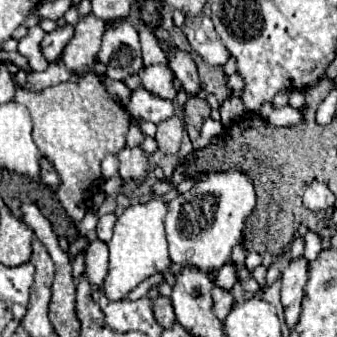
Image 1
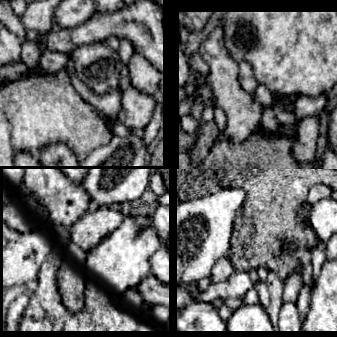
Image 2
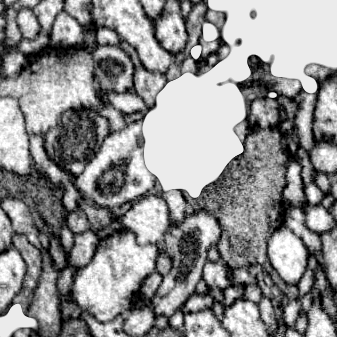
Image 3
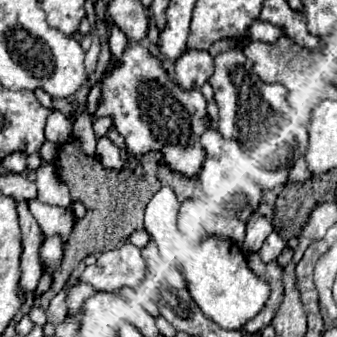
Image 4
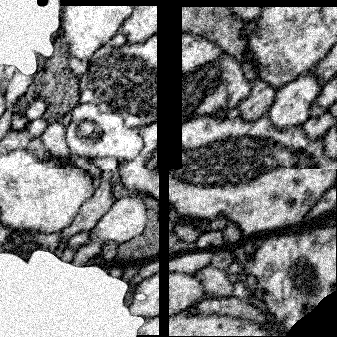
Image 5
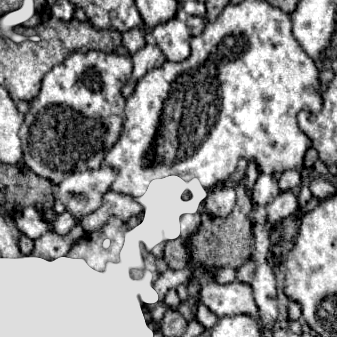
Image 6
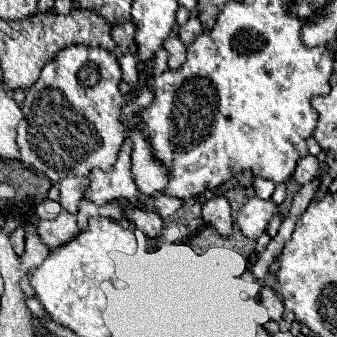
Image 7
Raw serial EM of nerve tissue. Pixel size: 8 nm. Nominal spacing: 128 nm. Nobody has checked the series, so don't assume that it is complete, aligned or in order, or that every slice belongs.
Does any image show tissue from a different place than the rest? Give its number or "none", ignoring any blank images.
none

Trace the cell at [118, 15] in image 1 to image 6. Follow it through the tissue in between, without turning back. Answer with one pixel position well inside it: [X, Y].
[64, 10]

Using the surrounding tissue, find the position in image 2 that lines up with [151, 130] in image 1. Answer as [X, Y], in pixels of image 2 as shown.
[135, 141]

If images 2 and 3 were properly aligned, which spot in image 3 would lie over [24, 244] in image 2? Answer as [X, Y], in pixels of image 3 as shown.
[4, 274]

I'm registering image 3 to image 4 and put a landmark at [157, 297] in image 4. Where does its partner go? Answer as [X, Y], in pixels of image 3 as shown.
[177, 298]

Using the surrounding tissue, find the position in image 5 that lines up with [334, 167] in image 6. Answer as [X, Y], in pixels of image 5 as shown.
[261, 290]

